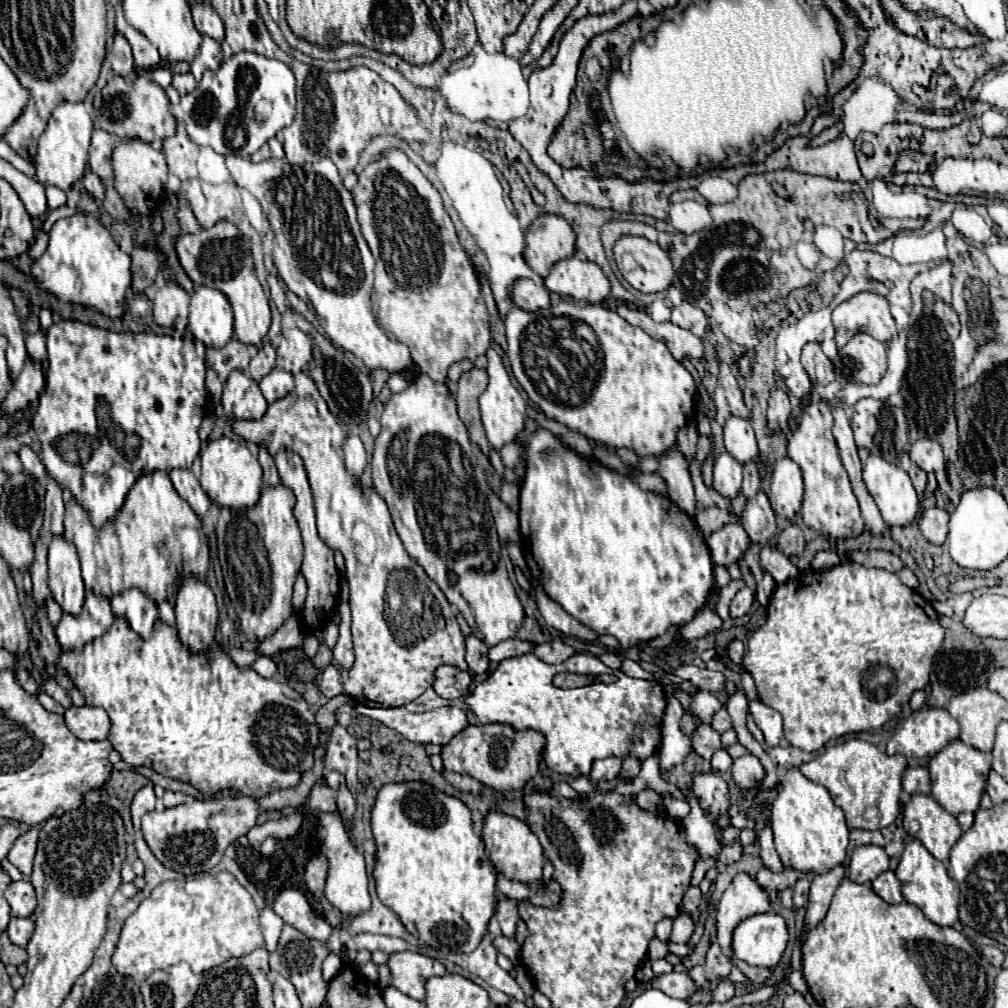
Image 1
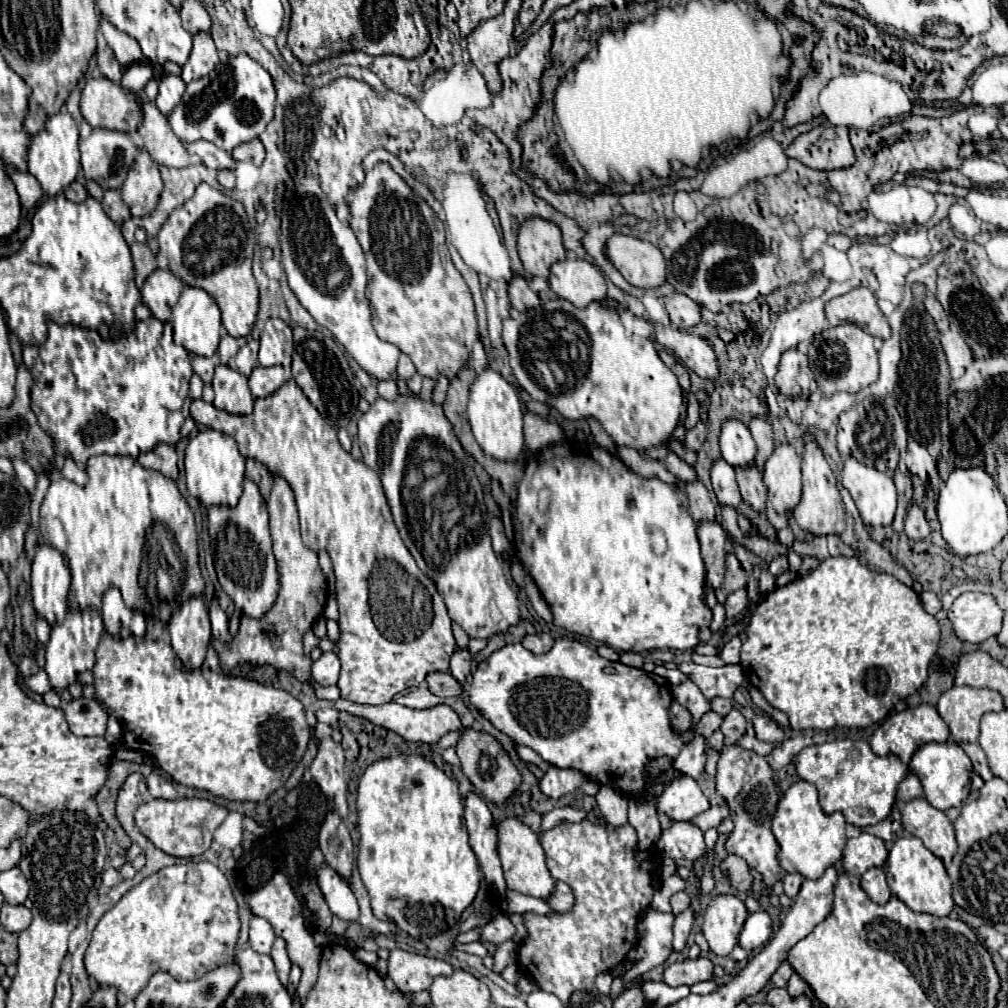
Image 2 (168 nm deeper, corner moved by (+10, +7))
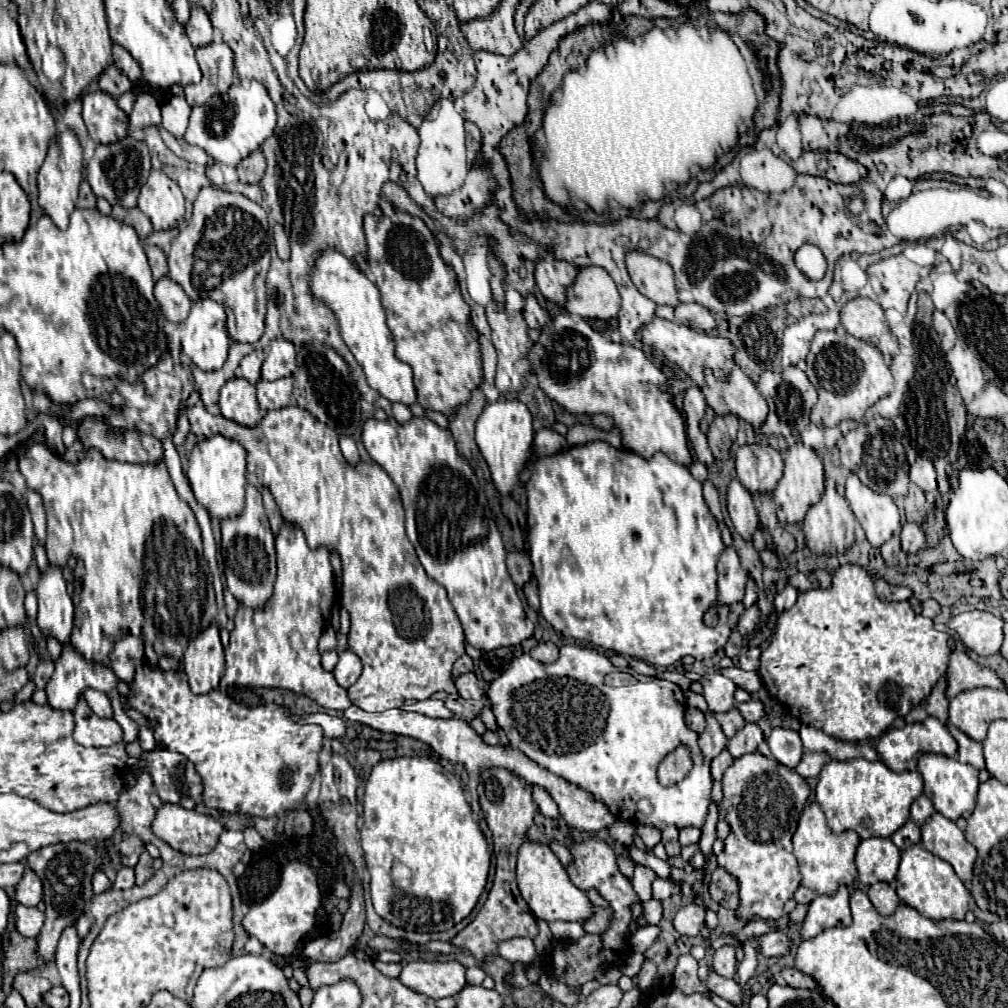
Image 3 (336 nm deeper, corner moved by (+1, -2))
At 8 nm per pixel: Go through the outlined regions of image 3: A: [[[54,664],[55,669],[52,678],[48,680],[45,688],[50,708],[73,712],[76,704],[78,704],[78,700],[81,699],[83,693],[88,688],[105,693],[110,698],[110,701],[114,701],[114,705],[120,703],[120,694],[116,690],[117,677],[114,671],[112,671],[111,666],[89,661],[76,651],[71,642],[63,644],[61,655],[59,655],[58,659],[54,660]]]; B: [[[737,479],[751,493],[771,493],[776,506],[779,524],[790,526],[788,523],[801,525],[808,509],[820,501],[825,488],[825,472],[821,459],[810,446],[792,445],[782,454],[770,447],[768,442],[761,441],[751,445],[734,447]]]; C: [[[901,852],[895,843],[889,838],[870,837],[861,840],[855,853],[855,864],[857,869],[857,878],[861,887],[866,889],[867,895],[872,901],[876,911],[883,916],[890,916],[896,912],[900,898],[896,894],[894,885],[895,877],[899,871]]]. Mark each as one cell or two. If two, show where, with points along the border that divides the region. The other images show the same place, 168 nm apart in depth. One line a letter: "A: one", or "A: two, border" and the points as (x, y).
A: one
B: two, border (783, 462), (780, 477), (771, 492)
C: two, border (891, 884), (887, 881), (879, 880), (873, 882), (866, 889)

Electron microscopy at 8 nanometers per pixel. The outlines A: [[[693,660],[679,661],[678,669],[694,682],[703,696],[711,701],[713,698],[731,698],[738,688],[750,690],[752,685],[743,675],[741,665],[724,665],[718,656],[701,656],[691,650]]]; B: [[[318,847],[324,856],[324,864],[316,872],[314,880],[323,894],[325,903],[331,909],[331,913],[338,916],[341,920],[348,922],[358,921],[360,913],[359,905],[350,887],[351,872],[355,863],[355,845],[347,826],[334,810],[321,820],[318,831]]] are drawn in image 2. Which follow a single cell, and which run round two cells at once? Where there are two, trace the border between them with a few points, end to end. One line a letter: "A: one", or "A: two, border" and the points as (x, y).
A: two, border (692, 661), (710, 666), (723, 665)
B: two, border (324, 863), (326, 862), (349, 883)

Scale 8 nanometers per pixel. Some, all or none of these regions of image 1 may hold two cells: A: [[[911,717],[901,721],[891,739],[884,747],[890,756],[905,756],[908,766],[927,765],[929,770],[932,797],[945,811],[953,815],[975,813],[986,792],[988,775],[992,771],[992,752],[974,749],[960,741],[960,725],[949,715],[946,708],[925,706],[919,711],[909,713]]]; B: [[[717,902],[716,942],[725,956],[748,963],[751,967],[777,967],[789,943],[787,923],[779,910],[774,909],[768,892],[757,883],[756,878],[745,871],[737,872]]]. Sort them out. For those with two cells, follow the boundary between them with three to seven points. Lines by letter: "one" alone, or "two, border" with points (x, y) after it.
A: two, border (959, 739), (956, 738), (945, 745), (927, 764)
B: two, border (773, 909), (744, 917), (733, 928), (730, 943), (733, 958)

